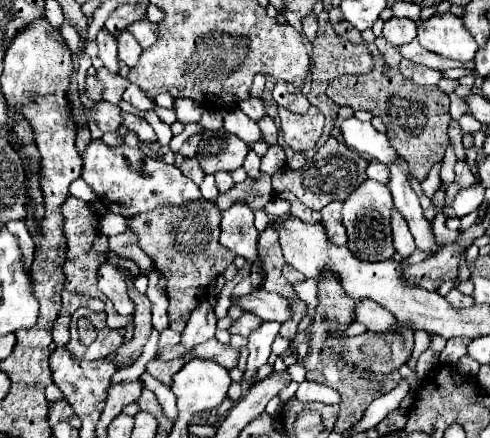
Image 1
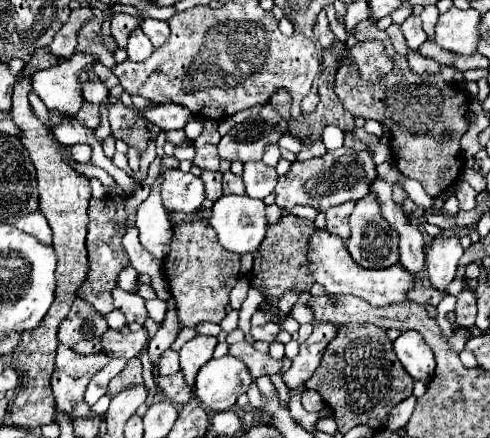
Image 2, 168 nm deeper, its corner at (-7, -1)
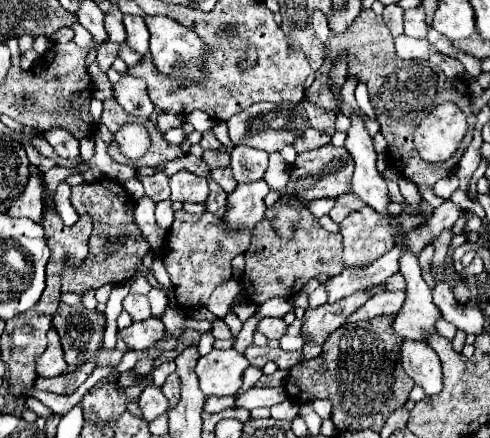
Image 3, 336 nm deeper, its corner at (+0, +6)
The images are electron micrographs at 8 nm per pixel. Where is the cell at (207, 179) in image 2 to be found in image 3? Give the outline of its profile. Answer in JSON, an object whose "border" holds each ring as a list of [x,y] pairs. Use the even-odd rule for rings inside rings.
{"border":[[[208,178],[208,182],[210,182],[210,196],[206,200],[206,210],[220,218],[224,216],[224,208],[226,208],[226,194],[216,182],[212,182],[212,178]]]}

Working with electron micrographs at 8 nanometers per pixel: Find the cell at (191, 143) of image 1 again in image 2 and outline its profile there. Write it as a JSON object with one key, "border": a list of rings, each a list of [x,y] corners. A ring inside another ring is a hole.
{"border":[[[203,145],[195,149],[195,159],[193,163],[201,169],[211,169],[217,171],[219,169],[219,157],[217,157],[217,147],[215,145]]]}

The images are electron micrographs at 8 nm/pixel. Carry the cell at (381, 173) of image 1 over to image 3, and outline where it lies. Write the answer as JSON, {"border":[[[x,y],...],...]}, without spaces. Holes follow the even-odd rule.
{"border":[[[455,173],[438,180],[433,187],[435,195],[448,199],[459,188],[459,180]]]}

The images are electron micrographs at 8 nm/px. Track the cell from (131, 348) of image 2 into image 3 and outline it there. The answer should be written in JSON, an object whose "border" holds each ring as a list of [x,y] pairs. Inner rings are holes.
{"border":[[[150,318],[142,322],[132,322],[128,328],[120,330],[130,350],[144,350],[164,336],[164,324],[160,318]]]}

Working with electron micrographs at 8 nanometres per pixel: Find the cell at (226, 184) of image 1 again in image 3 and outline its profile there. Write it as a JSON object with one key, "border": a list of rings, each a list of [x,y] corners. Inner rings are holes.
{"border":[[[230,168],[212,170],[212,180],[214,180],[214,182],[218,182],[218,184],[222,186],[222,190],[224,190],[224,192],[232,192],[232,190],[238,186],[238,182],[234,180],[234,176],[232,176],[232,170],[230,170]]]}

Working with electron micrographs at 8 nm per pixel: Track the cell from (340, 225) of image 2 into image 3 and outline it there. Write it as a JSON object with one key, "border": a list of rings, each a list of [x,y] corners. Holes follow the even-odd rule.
{"border":[[[348,192],[348,194],[344,194],[344,196],[340,196],[338,200],[336,200],[336,206],[330,210],[330,218],[336,222],[336,224],[340,224],[350,212],[356,212],[356,210],[360,210],[360,208],[364,208],[366,204],[354,194],[354,192]]]}

